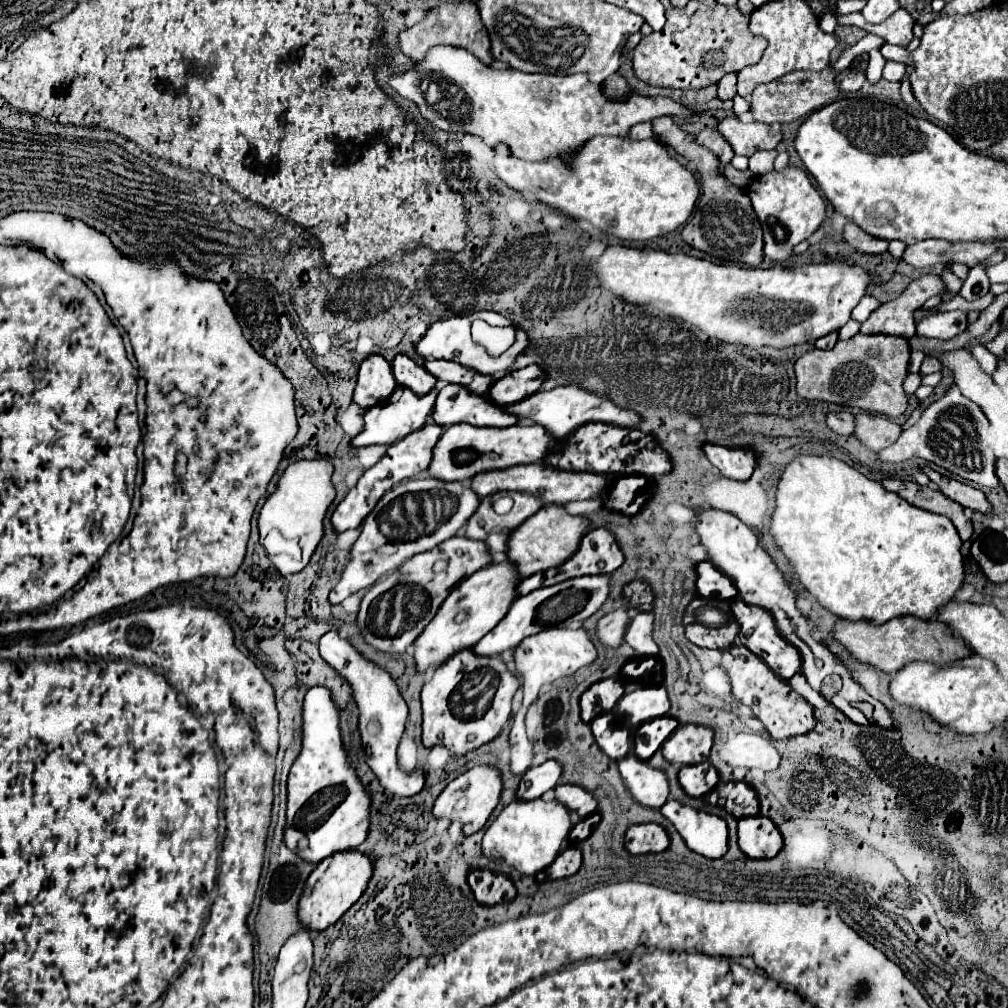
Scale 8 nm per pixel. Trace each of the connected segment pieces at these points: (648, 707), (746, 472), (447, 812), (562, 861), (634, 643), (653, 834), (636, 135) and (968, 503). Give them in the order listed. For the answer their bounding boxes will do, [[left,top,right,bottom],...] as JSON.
[[614,687,670,727],[702,443,760,481],[432,765,502,837],[546,847,582,879],[622,613,658,657],[624,823,670,855],[628,121,652,139],[920,467,992,513]]

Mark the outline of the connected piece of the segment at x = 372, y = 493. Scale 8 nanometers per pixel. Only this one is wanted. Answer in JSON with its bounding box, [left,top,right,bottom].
[332,423,442,533]

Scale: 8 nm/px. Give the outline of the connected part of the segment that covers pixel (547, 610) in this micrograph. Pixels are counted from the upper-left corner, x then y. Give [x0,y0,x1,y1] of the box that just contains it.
[472,575,608,657]

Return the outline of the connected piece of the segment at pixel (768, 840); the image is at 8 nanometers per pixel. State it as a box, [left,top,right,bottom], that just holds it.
[738,817,782,859]

